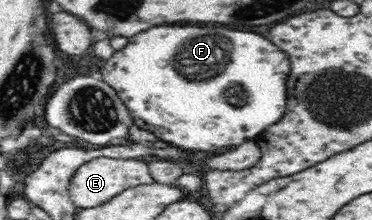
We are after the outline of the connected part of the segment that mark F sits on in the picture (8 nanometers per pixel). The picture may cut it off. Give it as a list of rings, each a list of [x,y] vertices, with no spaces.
[[[163,26],[163,28],[151,28],[147,32],[141,32],[139,36],[133,36],[129,44],[121,50],[115,51],[111,58],[101,64],[102,80],[115,89],[125,106],[129,109],[131,118],[135,124],[143,130],[148,130],[157,139],[178,147],[183,151],[197,152],[225,150],[227,147],[240,146],[243,142],[253,141],[255,136],[265,132],[267,127],[279,122],[285,114],[287,104],[287,77],[289,76],[289,59],[287,53],[277,48],[269,38],[263,38],[253,32],[237,32],[227,28],[199,28],[199,26]]]

